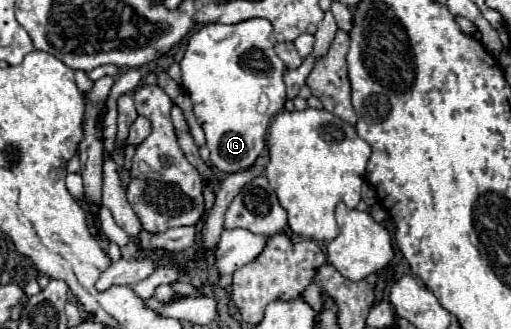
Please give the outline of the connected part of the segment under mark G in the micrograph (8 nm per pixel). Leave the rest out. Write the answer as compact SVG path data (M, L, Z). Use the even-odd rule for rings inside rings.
M252 18L238 24L208 24L192 32L182 66L182 88L194 104L194 116L206 132L206 146L210 150L210 162L224 174L246 170L264 152L264 138L272 114L284 108L284 70L286 66L274 52L272 24L264 18Z

